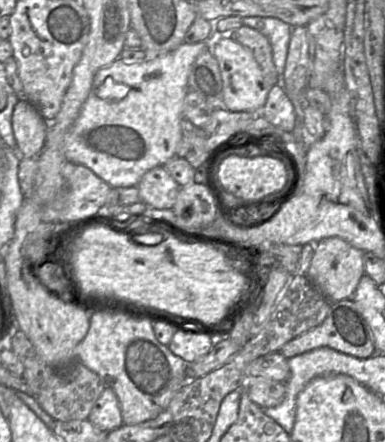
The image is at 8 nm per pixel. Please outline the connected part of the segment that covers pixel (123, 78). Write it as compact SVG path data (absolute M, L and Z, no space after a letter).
M210 40L182 43L171 52L149 56L142 62L125 63L118 58L100 68L76 121L65 137L64 151L68 161L86 166L113 188L137 186L147 171L164 166L176 156L176 148L182 139L181 121L184 99L190 91L190 68L199 54L211 47Z

